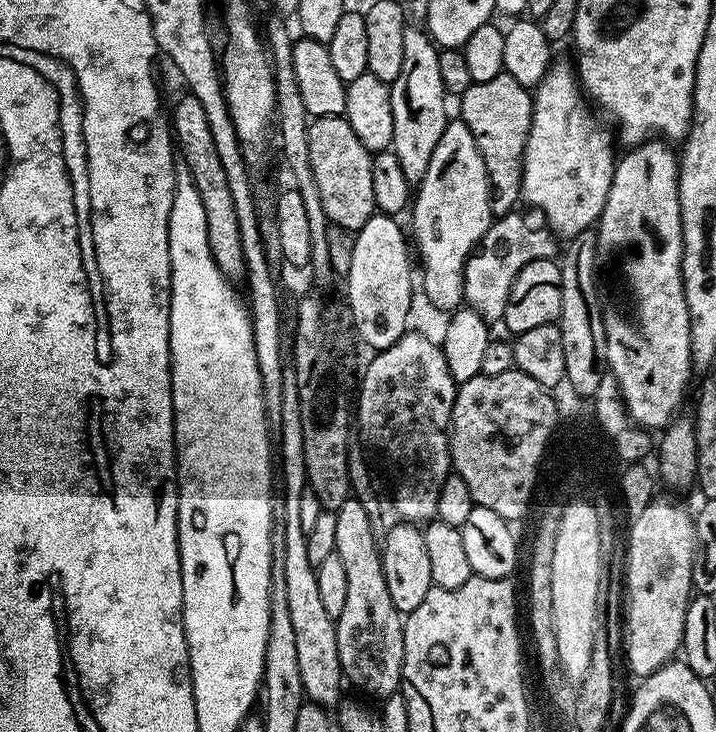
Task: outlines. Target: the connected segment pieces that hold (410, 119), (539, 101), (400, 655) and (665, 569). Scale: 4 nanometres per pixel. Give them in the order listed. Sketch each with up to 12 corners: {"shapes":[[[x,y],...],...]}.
{"shapes":[[[405,27],[390,151],[418,186],[450,119],[438,48]],[[573,65],[534,89],[520,194],[560,238],[599,221],[618,151]],[[365,506],[335,509],[346,602],[335,617],[343,679],[400,691],[404,620]],[[653,498],[628,532],[624,656],[636,678],[681,651],[694,516]]]}

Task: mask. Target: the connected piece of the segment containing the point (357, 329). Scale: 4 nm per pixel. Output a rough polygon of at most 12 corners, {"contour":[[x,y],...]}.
{"contour":[[401,221],[355,233],[348,308],[372,350],[409,331],[412,264]]}

